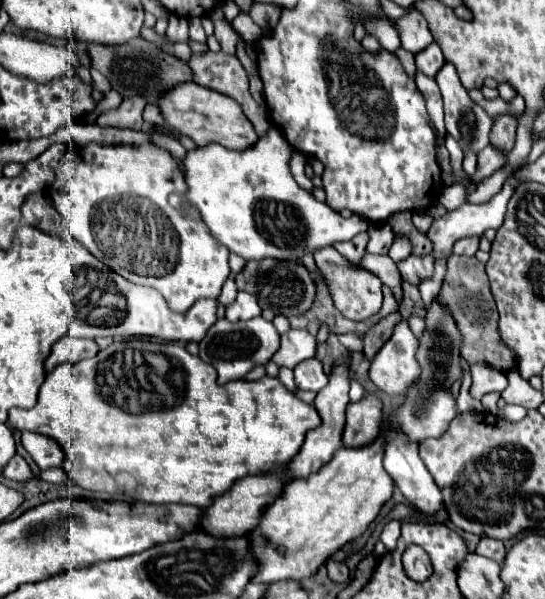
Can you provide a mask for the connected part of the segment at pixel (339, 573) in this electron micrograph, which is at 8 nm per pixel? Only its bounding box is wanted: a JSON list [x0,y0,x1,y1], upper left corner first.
[325,559,349,581]

